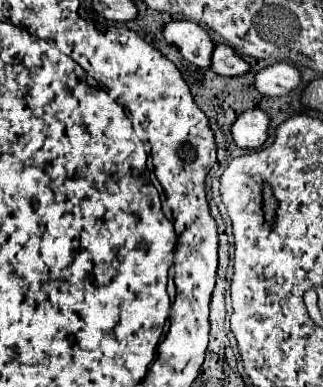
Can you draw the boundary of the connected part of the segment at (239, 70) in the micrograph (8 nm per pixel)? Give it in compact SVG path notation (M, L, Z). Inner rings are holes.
M217 45L213 51L213 57L211 57L211 69L217 71L219 75L237 77L237 75L249 73L251 65L247 61L243 61L229 45Z

